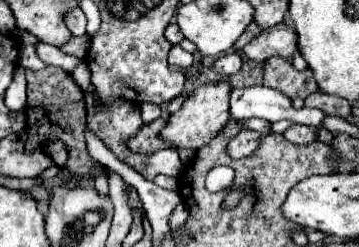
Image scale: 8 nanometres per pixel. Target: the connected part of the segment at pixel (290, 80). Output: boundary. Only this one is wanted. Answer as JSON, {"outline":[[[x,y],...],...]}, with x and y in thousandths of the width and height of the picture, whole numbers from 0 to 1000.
{"outline":[[[749,231],[733,271],[733,344],[783,368],[805,401],[894,377],[866,279],[827,287],[783,231]]]}

